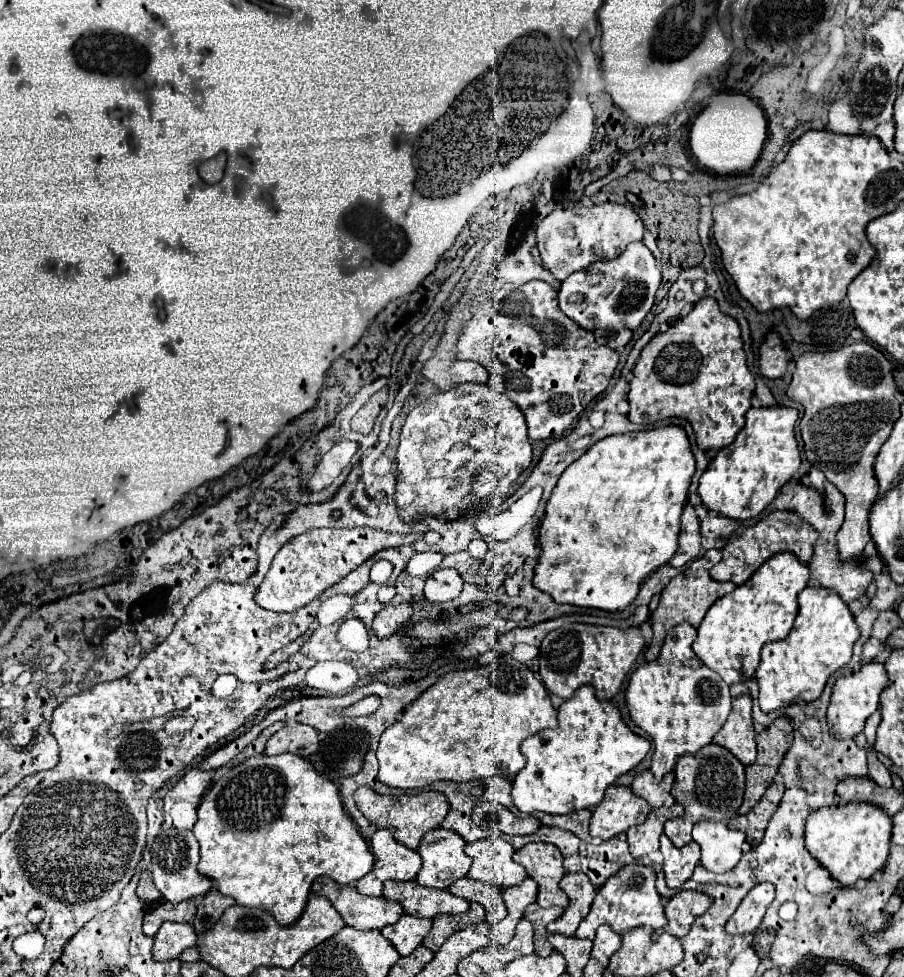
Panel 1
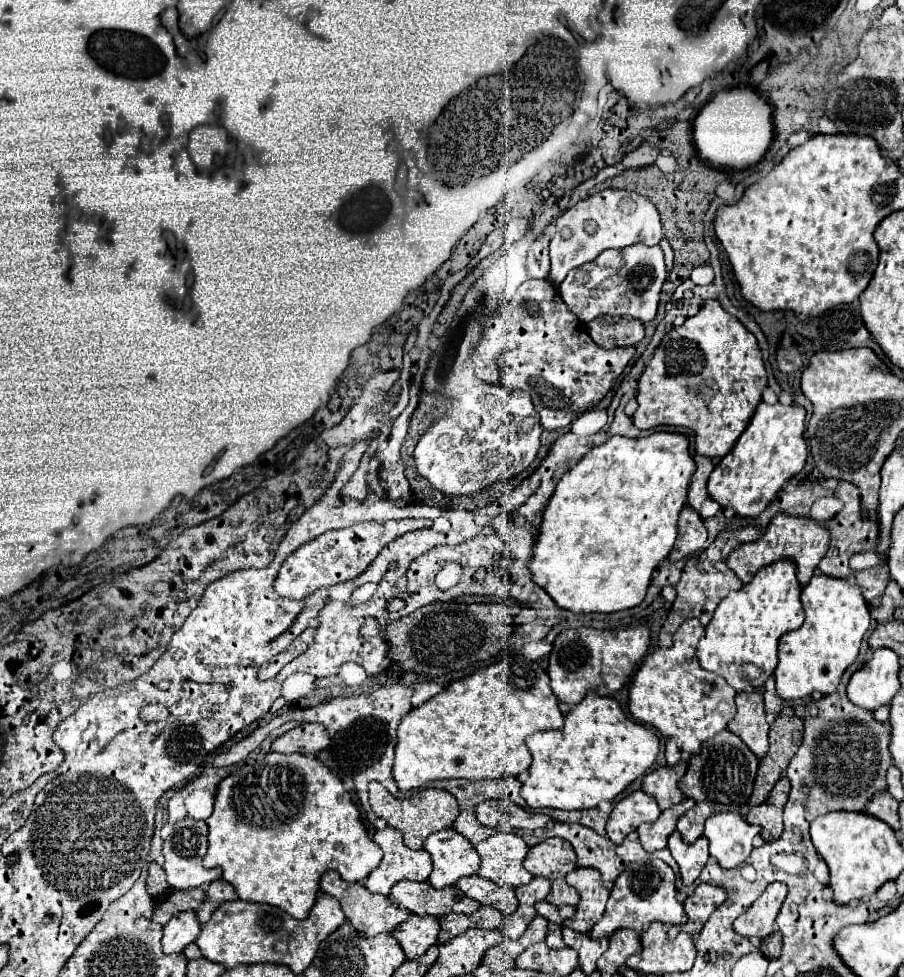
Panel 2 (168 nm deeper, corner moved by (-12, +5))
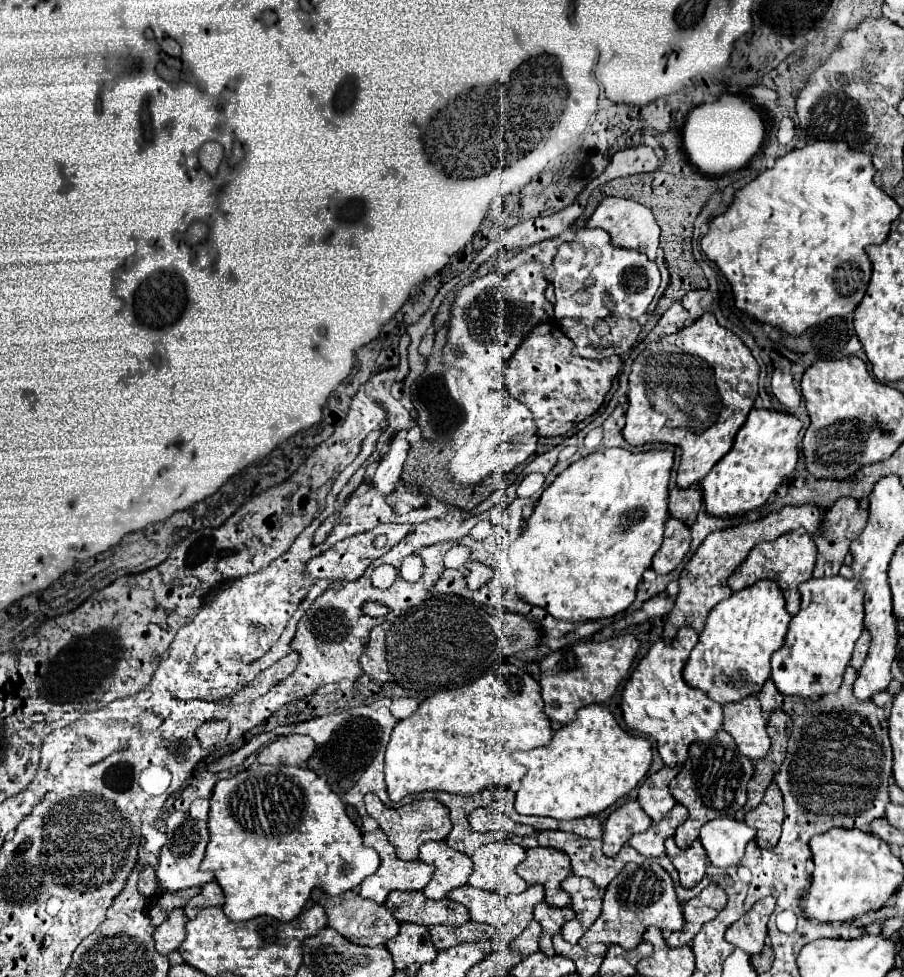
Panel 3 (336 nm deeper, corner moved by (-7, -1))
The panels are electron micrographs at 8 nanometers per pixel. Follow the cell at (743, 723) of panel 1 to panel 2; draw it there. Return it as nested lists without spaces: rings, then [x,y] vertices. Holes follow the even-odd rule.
[[[761,691],[737,693],[735,703],[737,703],[737,713],[727,725],[727,729],[733,731],[737,737],[741,737],[741,741],[757,757],[763,757],[769,749],[769,741],[767,741],[769,723],[765,719]]]

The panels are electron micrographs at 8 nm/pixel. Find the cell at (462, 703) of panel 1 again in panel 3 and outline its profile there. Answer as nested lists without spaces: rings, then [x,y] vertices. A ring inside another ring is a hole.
[[[502,663],[476,681],[458,689],[440,691],[420,703],[414,715],[402,719],[390,737],[384,761],[386,789],[392,801],[400,801],[410,793],[420,791],[448,791],[460,795],[474,795],[490,787],[502,787],[517,792],[526,767],[518,759],[518,751],[544,747],[552,739],[550,719],[544,713],[544,701],[538,681],[524,669]]]

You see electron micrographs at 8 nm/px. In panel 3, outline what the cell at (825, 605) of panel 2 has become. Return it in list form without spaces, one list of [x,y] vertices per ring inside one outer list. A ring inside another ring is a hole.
[[[840,575],[828,579],[808,579],[800,585],[800,611],[792,617],[784,645],[772,655],[772,681],[782,695],[794,695],[802,699],[822,697],[840,689],[844,669],[850,663],[852,649],[864,629],[864,593],[858,589],[856,579],[844,579]]]

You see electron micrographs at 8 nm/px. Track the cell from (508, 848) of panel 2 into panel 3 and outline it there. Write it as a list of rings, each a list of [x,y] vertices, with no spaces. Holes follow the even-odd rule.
[[[510,839],[488,843],[474,851],[474,871],[468,885],[500,895],[522,893],[528,883],[516,875],[516,865],[524,859],[524,849]]]

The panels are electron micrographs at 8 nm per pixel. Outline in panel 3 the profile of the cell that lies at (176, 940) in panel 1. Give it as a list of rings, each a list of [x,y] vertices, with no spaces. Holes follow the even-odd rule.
[[[174,909],[168,919],[156,927],[154,931],[154,941],[156,941],[156,951],[160,955],[170,955],[180,947],[180,943],[186,937],[186,913],[184,909]]]

